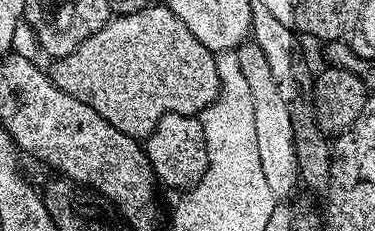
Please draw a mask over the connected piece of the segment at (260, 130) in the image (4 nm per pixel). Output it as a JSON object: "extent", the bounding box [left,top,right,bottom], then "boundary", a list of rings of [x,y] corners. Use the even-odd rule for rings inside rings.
{"extent":[235,43,301,199],"boundary":[[[244,43],[235,52],[254,99],[254,135],[264,178],[277,199],[291,198],[288,196],[295,191],[296,185],[298,189],[301,179],[298,155],[294,155],[294,127],[290,124],[290,111],[286,103],[278,99],[278,87],[274,84],[274,75],[270,75],[270,63],[266,63],[266,55],[262,55],[262,47],[255,43]]]}

